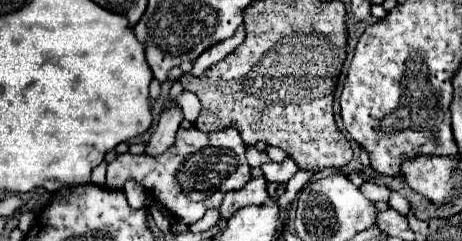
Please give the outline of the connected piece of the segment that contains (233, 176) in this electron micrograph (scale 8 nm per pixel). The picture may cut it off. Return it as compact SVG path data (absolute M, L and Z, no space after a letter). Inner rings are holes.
M180 128L176 132L174 144L160 156L148 156L148 154L132 156L130 152L118 154L116 160L108 164L106 186L112 190L120 190L128 180L134 180L146 192L150 192L170 214L178 216L186 224L194 224L206 214L208 208L220 208L226 192L240 190L250 180L250 166L246 162L244 152L246 152L246 144L242 142L240 132L236 132L234 128L224 128L224 130L216 130L216 132L208 132L208 134L200 132L198 128L188 128L188 130Z

